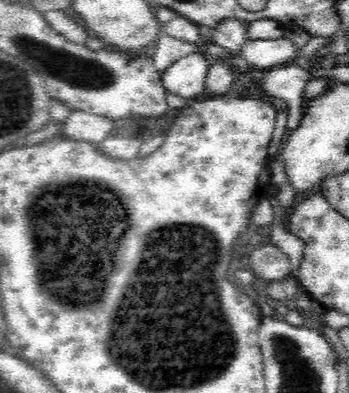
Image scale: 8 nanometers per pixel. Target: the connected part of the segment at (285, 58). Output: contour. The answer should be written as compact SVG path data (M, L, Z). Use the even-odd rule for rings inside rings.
M284 37L276 40L250 40L248 38L242 46L242 56L260 74L268 68L297 60L298 48L292 40Z

